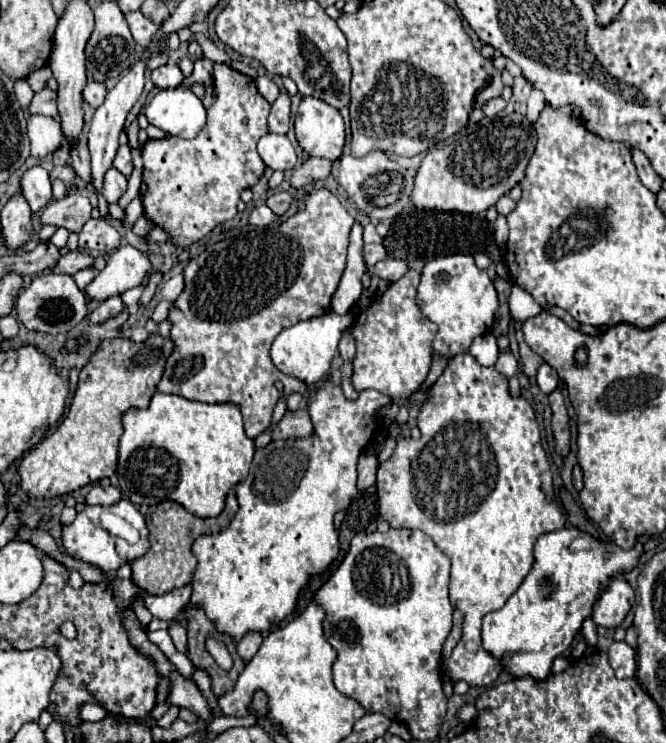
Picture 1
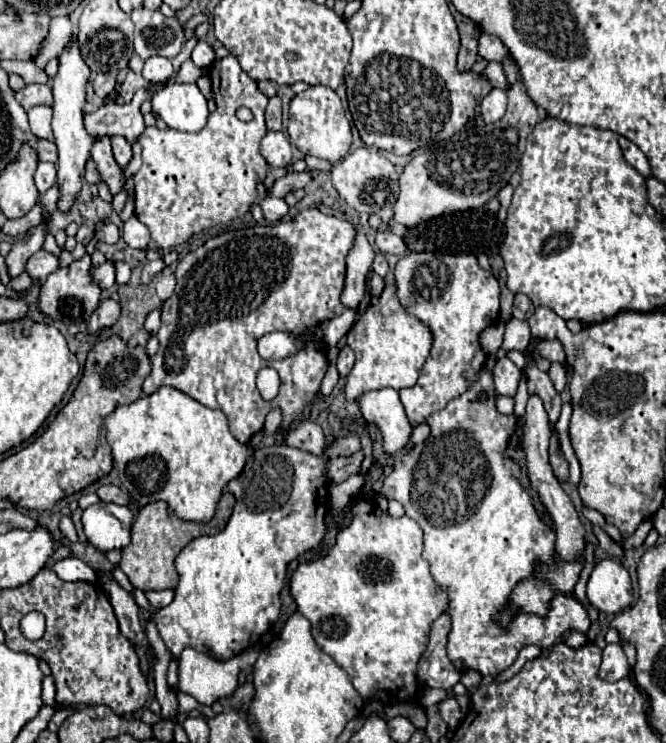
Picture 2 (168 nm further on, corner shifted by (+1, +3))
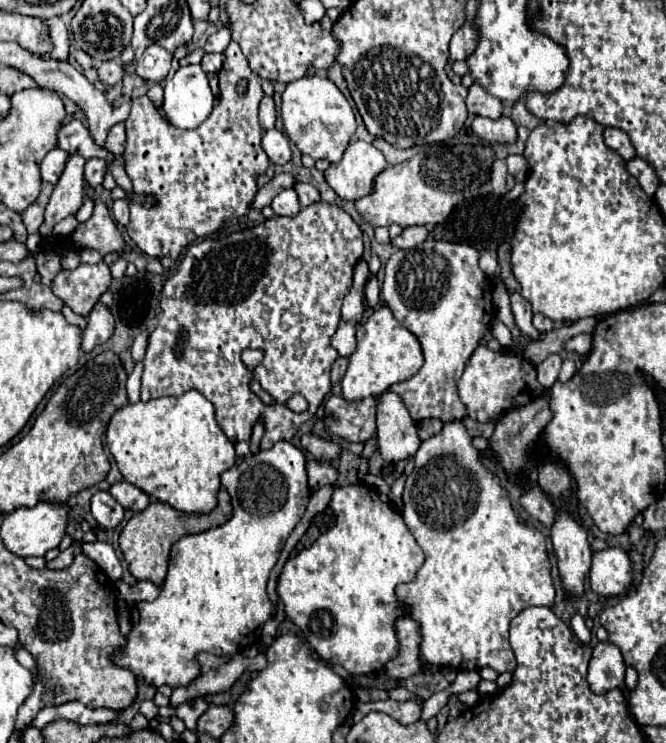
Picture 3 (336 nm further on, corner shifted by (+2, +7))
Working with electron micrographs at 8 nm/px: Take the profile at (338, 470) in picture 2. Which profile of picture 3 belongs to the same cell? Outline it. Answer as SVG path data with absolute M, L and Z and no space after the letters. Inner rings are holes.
M315 458L307 462L307 474L309 474L309 486L313 492L327 484L333 484L339 478L337 468L333 468L329 462L317 462Z

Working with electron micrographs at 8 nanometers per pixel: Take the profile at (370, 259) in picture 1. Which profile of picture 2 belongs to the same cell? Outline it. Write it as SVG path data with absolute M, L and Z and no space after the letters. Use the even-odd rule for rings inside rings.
M378 232L376 234L376 246L384 252L384 254L406 254L406 242L402 236L394 234L394 232Z

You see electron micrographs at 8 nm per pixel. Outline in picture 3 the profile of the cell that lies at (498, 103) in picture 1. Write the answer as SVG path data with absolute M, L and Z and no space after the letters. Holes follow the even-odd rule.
M473 84L469 88L467 110L473 112L473 114L477 114L477 116L491 118L491 120L499 120L503 116L501 102L497 102L497 98L493 98L483 86L477 86L477 84Z

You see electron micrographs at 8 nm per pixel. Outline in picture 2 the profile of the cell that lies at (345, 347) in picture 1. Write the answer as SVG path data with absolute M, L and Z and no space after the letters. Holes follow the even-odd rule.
M342 346L342 350L340 350L340 356L338 356L338 362L336 362L336 368L338 368L338 372L340 372L340 376L348 376L350 374L350 370L352 370L352 366L354 366L354 352L352 352L352 348L350 346Z

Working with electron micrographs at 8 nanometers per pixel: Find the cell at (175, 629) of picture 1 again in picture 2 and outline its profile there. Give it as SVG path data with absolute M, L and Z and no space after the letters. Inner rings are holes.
M186 648L180 654L180 668L178 668L178 678L180 678L180 692L190 694L192 698L196 698L200 704L214 704L220 698L228 698L234 694L234 690L238 688L238 676L256 662L258 658L258 650L250 648L230 660L214 660L212 656L206 656L202 652L196 652L194 648Z

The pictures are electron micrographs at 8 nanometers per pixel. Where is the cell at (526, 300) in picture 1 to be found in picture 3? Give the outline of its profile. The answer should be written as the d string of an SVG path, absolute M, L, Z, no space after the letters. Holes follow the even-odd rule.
M511 294L511 310L513 310L513 314L515 314L515 324L519 326L519 330L521 330L529 340L537 342L537 340L541 338L541 334L539 334L537 328L531 324L533 312L531 312L529 302L527 302L523 296L519 296L519 294Z

